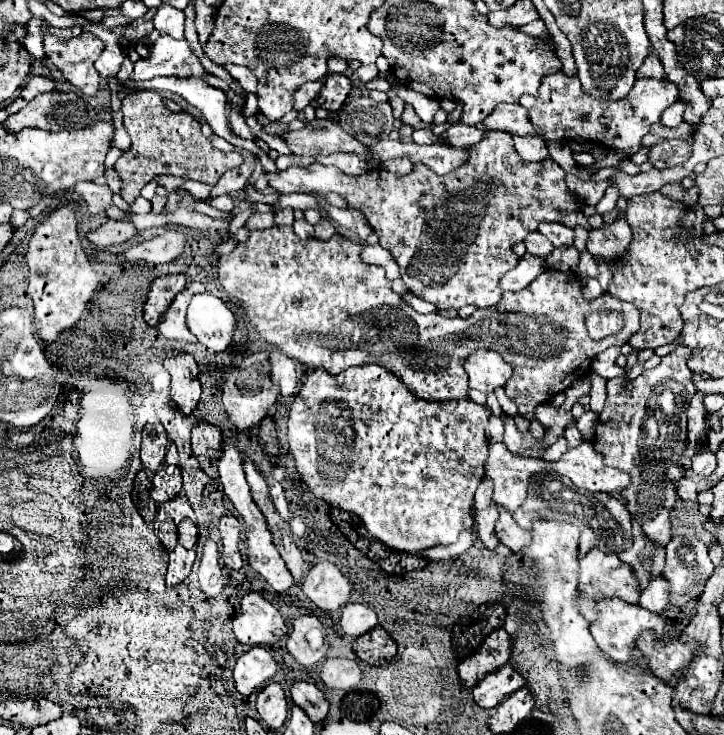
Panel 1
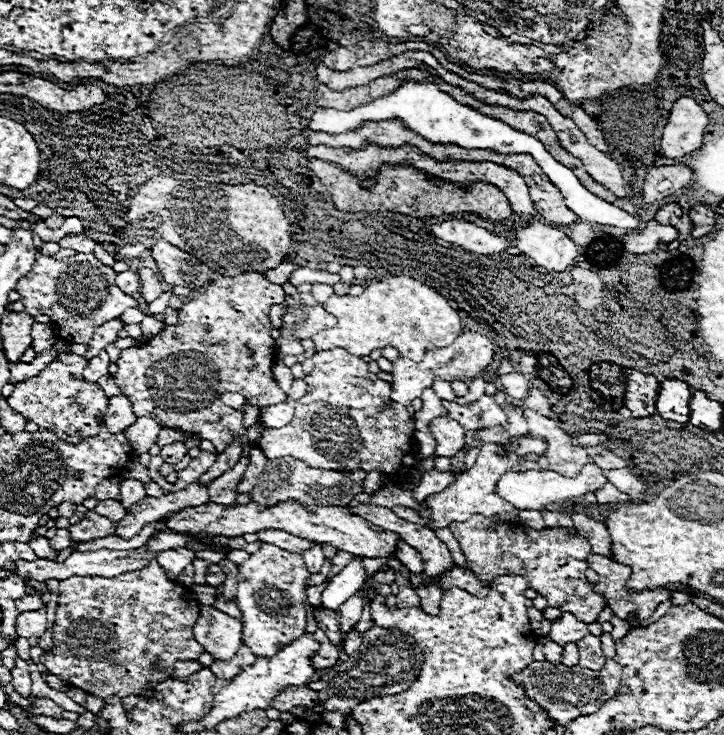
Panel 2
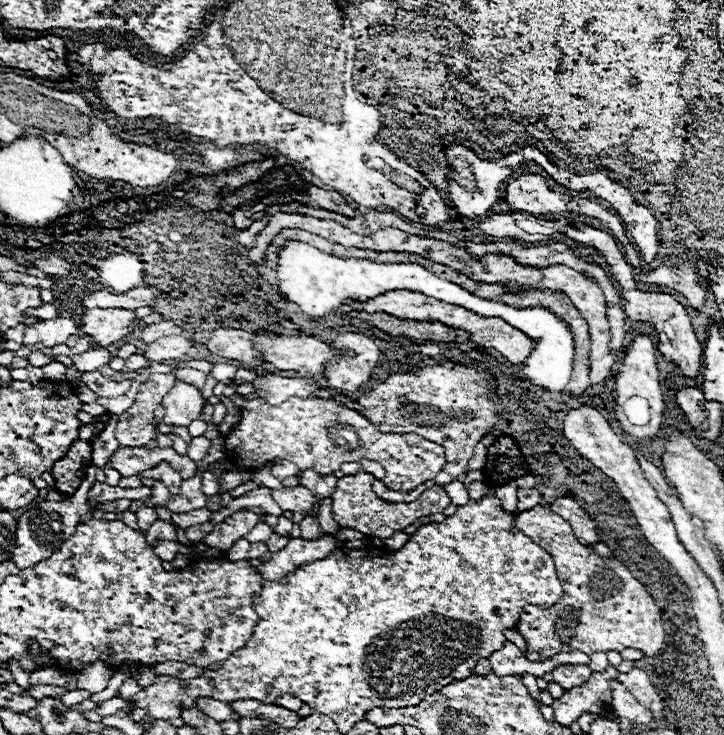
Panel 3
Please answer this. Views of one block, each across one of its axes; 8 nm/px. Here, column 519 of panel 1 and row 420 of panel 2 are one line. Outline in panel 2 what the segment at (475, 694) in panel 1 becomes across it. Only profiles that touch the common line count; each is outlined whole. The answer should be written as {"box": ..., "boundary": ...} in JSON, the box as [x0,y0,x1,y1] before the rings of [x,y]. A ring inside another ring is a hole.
{"box":[656,380,692,424],"boundary":[[[664,380],[660,382],[656,414],[662,416],[664,420],[686,424],[690,420],[690,398],[692,398],[692,390],[686,382]]]}

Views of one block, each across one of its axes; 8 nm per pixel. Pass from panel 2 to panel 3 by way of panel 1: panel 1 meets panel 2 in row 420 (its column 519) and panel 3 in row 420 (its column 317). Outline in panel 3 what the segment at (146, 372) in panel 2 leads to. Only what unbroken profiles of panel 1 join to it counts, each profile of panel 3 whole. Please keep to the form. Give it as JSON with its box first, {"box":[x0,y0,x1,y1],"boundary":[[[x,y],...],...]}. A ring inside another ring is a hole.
{"box":[162,380,204,426],"boundary":[[[176,380],[172,390],[164,396],[162,406],[166,410],[164,424],[188,426],[192,420],[198,420],[198,416],[202,414],[204,398],[194,384]]]}

